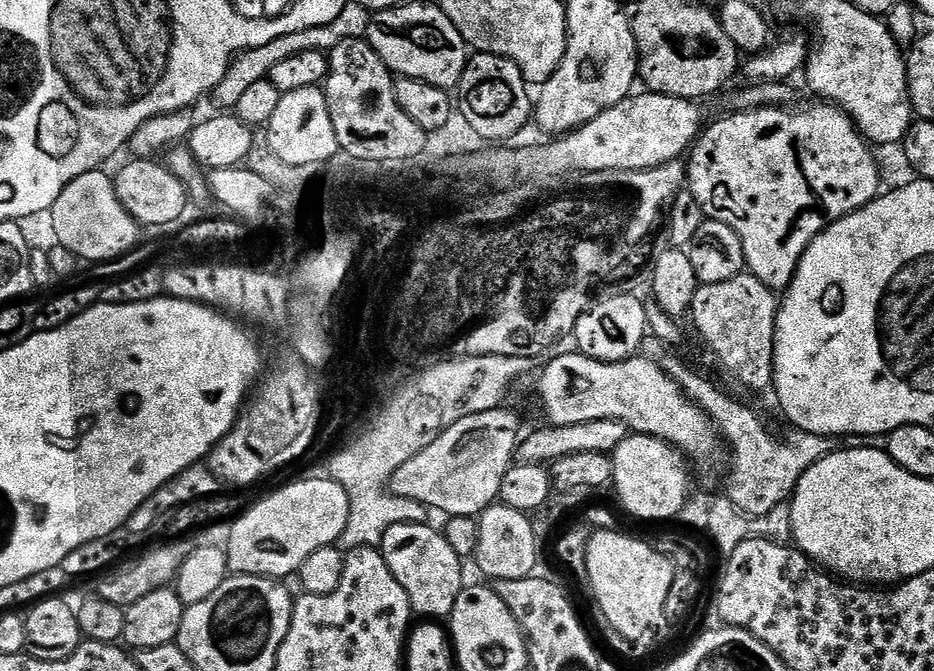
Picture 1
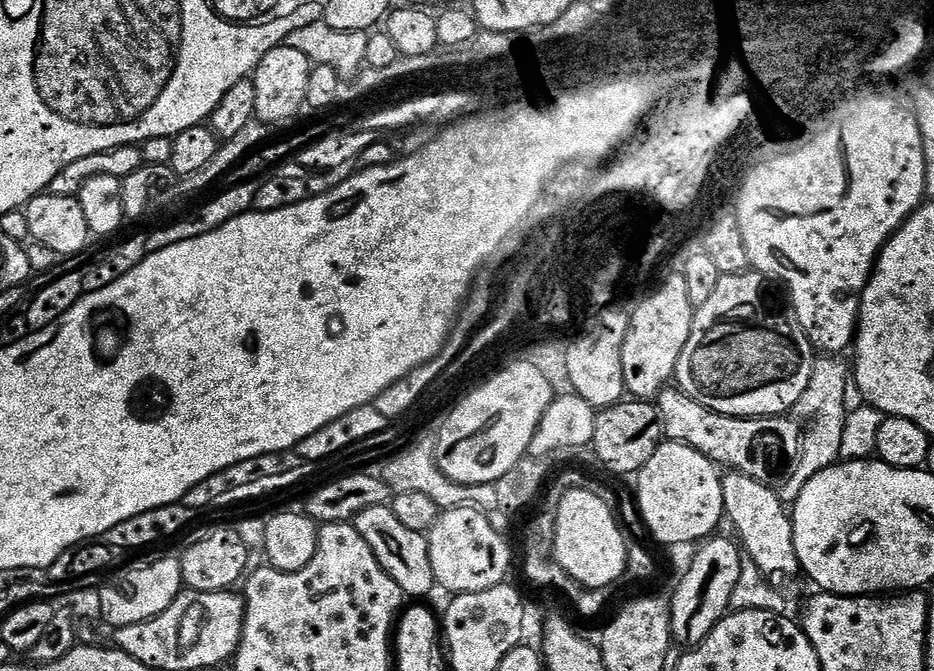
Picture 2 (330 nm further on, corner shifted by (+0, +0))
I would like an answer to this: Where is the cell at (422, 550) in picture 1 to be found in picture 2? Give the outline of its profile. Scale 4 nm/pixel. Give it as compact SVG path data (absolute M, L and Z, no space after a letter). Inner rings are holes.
M383 504L362 510L356 515L354 523L358 534L366 538L366 546L374 550L374 558L378 558L382 570L386 570L386 574L390 574L390 578L398 582L405 597L428 596L432 588L437 587L434 566L430 566L430 550L425 533L402 526L402 522L398 522L398 517L393 514L391 507Z

